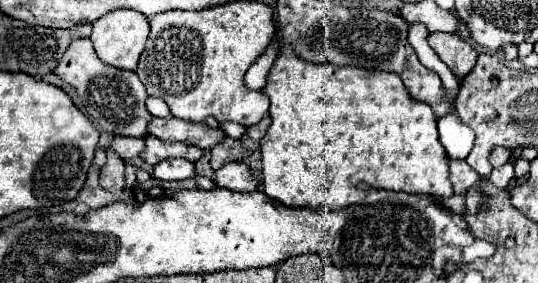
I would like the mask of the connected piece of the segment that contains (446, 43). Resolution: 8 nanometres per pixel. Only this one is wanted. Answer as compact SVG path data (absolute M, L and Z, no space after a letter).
M430 34L428 44L436 52L436 56L452 70L452 74L458 76L458 80L462 80L476 64L476 50L456 34Z

